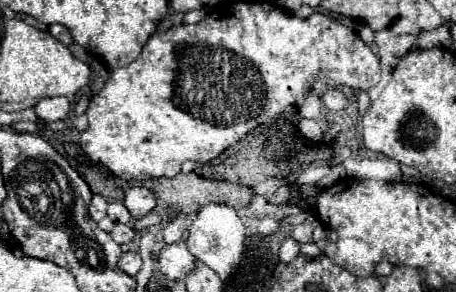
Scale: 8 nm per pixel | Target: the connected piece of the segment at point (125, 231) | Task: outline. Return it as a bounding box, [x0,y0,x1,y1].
[110,224,135,246]

